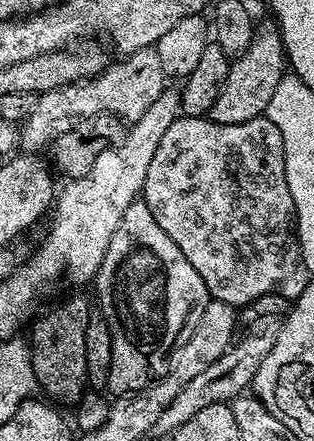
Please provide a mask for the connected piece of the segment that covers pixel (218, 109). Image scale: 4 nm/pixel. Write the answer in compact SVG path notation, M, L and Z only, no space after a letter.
M271 21L260 22L256 26L255 36L251 38L249 49L243 55L231 59L229 77L225 77L225 85L217 101L213 101L209 118L221 125L241 125L241 121L260 118L266 112L288 67L287 52L283 49L283 38L279 36L278 26Z

